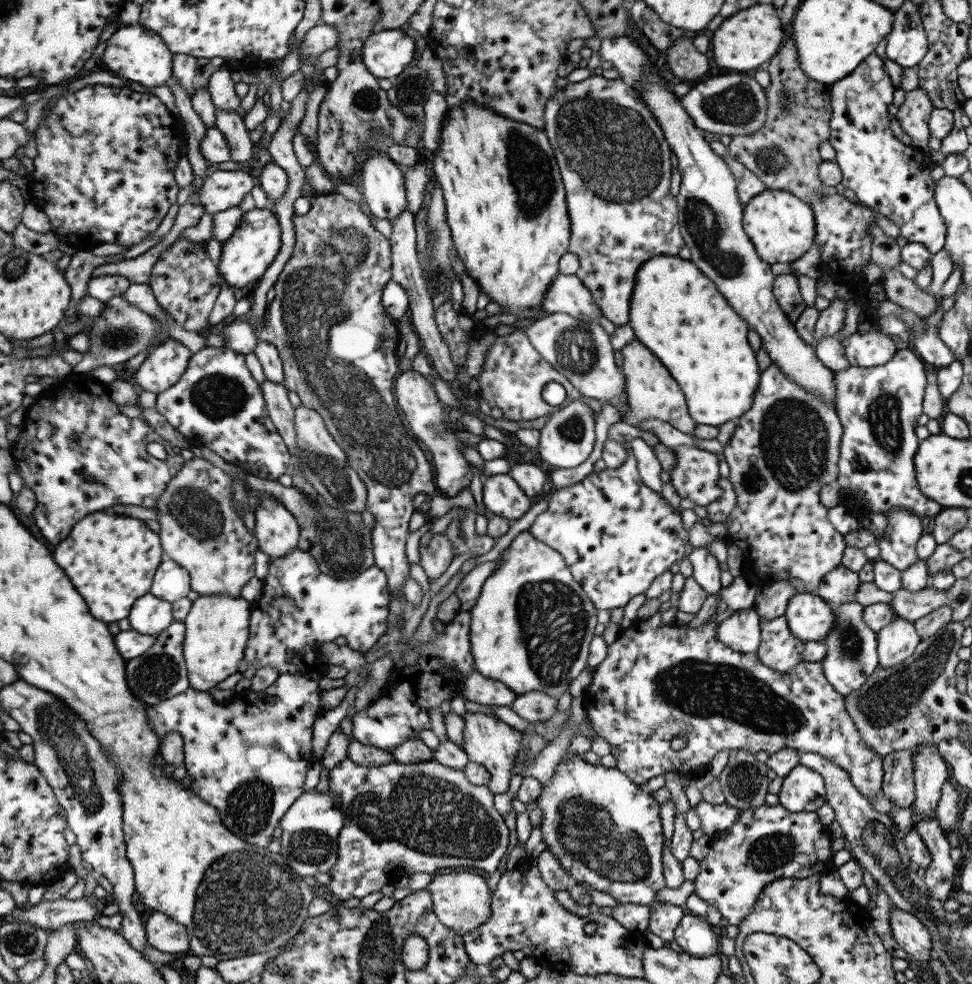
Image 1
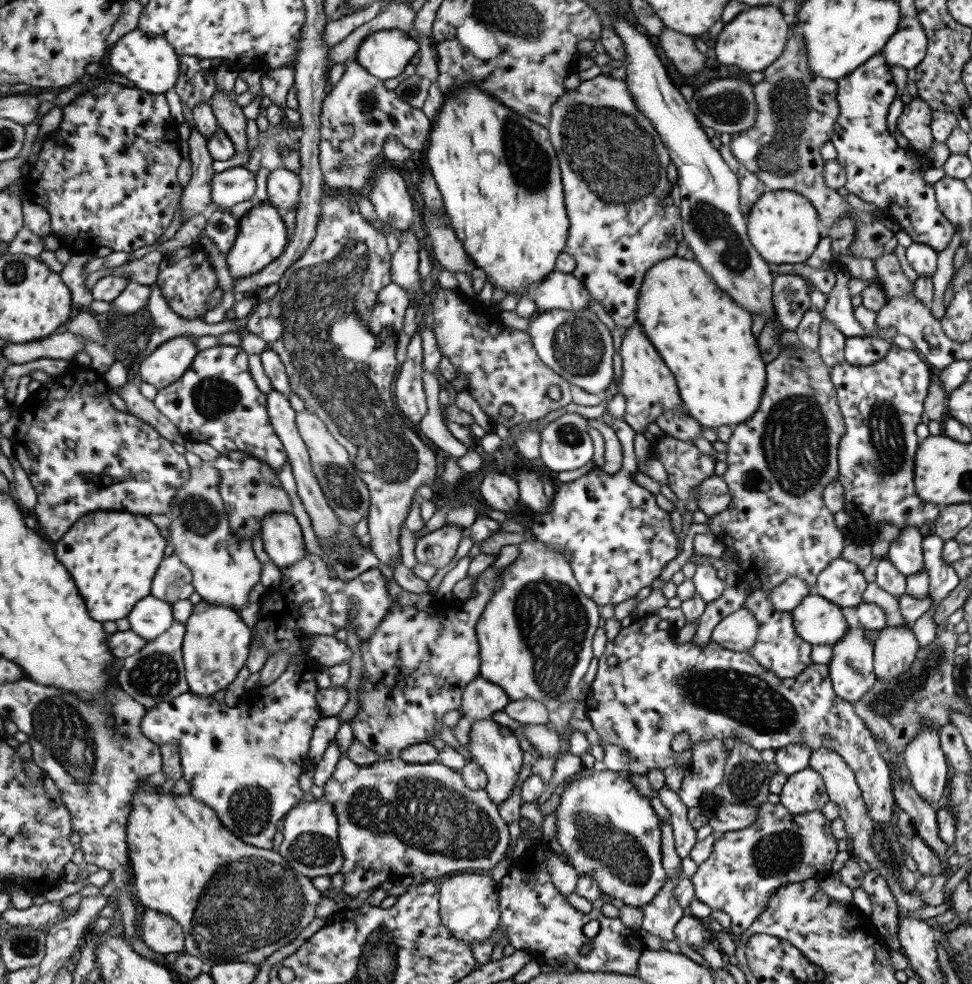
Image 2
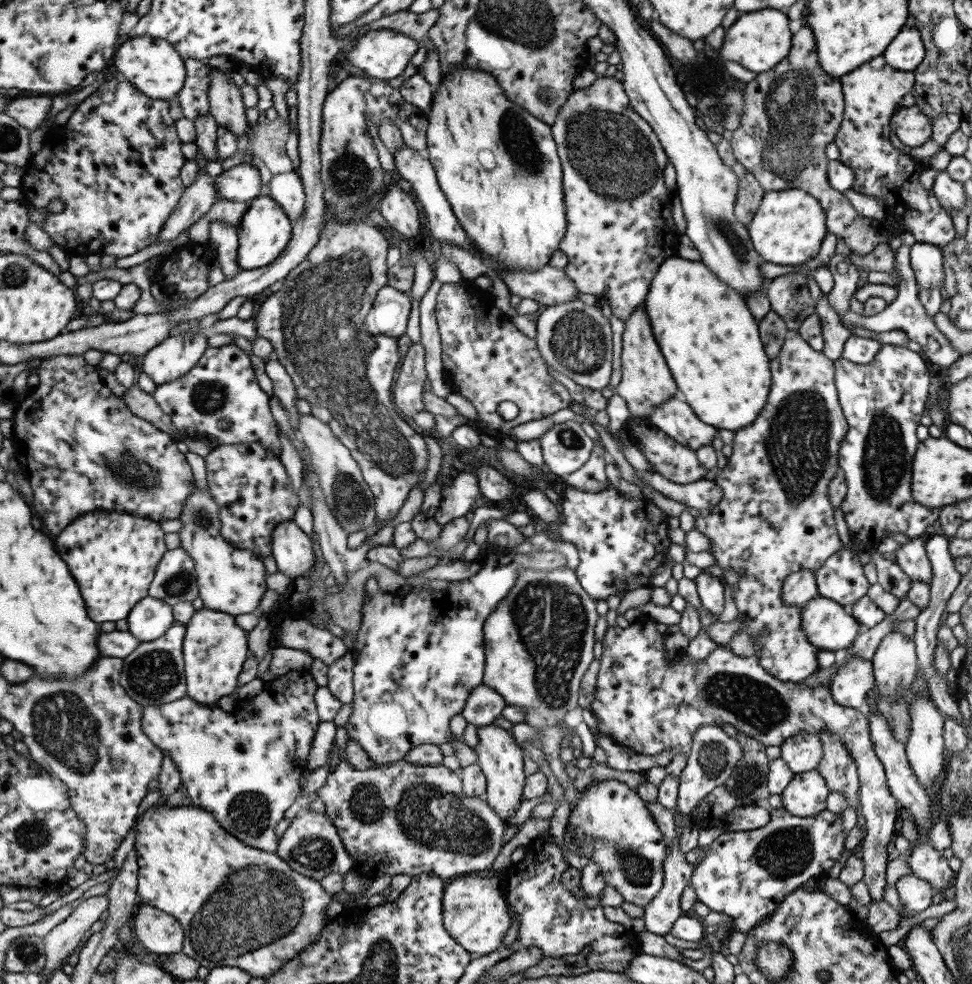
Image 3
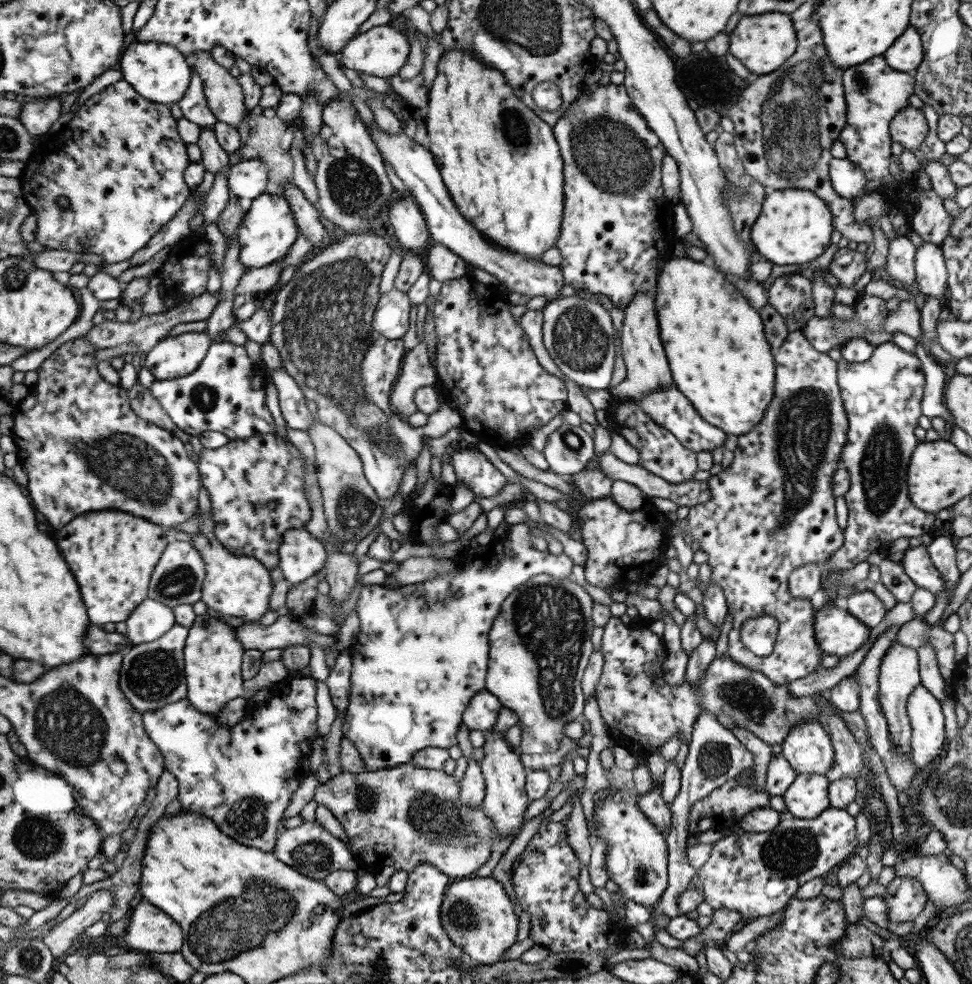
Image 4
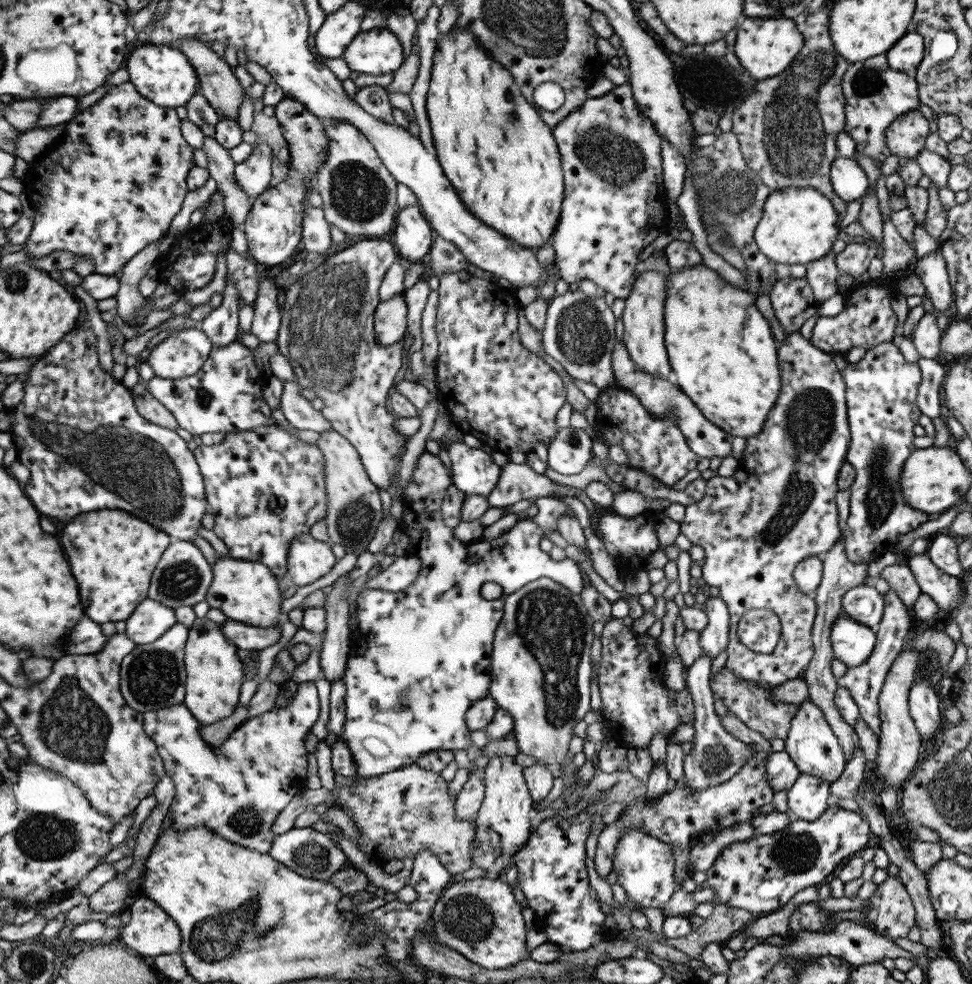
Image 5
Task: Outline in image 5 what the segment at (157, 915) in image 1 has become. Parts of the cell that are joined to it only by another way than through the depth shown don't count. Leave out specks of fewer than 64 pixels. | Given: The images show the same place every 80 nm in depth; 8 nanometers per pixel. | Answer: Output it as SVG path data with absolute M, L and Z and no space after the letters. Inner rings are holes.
M143 894L136 895L128 904L127 910L130 919L122 926L121 940L131 950L146 959L151 959L161 954L177 953L181 944L180 930L175 921L161 910L155 902Z

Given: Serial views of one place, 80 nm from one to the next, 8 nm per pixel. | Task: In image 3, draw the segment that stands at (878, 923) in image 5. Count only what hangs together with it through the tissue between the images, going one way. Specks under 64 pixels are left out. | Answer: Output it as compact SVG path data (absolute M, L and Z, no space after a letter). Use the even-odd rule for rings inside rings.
M913 874L903 875L898 878L894 887L903 908L909 910L912 916L931 906L934 888L927 881L921 880Z

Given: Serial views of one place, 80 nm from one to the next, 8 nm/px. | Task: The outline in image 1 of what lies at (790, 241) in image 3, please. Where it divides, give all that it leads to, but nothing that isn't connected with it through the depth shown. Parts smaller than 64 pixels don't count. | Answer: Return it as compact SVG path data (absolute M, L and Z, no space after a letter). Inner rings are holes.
M763 189L742 207L742 227L757 256L767 264L791 263L814 243L814 216L808 203L786 190Z

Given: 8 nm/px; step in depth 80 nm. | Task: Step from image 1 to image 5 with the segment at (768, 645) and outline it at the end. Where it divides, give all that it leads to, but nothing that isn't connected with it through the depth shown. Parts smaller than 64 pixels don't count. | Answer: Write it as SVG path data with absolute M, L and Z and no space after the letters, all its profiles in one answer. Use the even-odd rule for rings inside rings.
M799 332L786 335L778 344L776 355L781 388L761 430L752 437L744 438L745 448L733 475L729 478L717 475L707 480L703 498L685 506L683 519L678 523L680 533L692 545L703 548L702 581L706 584L706 591L715 592L728 611L729 637L724 666L744 681L770 689L789 679L801 678L812 659L814 648L811 630L816 602L812 594L803 594L797 590L792 572L794 566L805 561L805 558L825 555L839 539L834 498L838 492L839 467L846 460L849 444L845 385L832 355L814 347ZM752 609L768 609L778 617L780 635L771 654L749 650L739 642L736 635L741 616Z

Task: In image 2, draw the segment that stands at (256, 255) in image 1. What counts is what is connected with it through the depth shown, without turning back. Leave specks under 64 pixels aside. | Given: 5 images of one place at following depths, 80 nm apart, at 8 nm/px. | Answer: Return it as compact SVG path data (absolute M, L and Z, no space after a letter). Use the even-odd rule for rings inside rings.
M269 202L254 204L239 220L237 232L227 251L225 264L231 279L256 274L275 260L286 246L286 230L278 210Z

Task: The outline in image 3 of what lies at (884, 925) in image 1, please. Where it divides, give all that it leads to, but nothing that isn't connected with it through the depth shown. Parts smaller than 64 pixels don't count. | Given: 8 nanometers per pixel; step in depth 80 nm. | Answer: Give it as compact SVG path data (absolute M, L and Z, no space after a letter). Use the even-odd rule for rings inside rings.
M643 617L627 628L618 628L614 624L613 627L605 630L602 638L602 653L598 659L600 663L595 678L594 698L589 704L597 718L600 734L603 737L609 737L618 745L629 747L633 753L642 756L655 756L663 753L664 750L670 750L673 755L687 757L693 733L702 724L719 727L722 724L728 724L733 726L736 732L742 732L749 738L754 738L765 747L779 747L786 738L800 732L821 735L828 730L845 745L849 751L849 757L855 763L859 780L858 814L864 828L864 838L860 847L863 865L862 879L872 902L884 900L887 844L891 843L893 834L898 829L900 813L896 806L897 801L887 788L884 768L874 754L867 716L854 708L841 706L835 702L831 696L829 684L821 683L817 688L810 687L803 681L781 682L773 678L773 675L767 674L763 667L757 664L755 656L743 658L722 645L717 645L710 650L702 661L693 662L687 652L669 661L663 646L664 634L657 633L656 624L650 618Z

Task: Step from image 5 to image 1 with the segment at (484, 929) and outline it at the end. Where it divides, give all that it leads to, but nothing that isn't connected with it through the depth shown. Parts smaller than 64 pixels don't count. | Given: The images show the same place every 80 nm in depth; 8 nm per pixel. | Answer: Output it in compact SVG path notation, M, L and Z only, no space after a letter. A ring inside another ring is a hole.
M450 870L432 875L425 885L432 902L432 911L438 921L456 935L461 936L482 922L490 915L490 895L486 885L486 876L478 871Z

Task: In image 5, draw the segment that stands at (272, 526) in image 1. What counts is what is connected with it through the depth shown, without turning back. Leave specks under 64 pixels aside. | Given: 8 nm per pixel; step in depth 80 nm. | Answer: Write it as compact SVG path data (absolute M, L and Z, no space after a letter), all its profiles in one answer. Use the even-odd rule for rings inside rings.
M299 534L287 548L286 573L293 584L311 584L330 570L337 562L329 544L318 542L308 534Z

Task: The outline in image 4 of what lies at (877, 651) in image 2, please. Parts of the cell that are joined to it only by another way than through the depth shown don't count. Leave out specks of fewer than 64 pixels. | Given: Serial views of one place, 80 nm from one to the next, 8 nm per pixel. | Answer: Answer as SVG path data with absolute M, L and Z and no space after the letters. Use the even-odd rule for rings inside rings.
M897 640L893 641L881 657L878 666L877 682L878 701L885 715L889 736L891 742L894 744L895 752L899 752L911 764L913 762L909 746L911 727L908 716L906 715L906 698L915 687L920 686L916 650L901 645Z

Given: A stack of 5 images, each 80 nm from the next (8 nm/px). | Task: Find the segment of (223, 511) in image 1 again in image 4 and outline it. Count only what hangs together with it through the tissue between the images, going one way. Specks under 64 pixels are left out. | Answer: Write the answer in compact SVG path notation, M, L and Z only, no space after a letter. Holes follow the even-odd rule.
M200 516L199 534L193 535L193 540L190 542L203 563L204 577L200 584L200 600L207 605L207 609L214 610L220 615L237 617L246 620L247 623L258 624L260 617L270 610L267 601L273 584L269 570L254 558L231 554L215 539L213 529L214 522Z

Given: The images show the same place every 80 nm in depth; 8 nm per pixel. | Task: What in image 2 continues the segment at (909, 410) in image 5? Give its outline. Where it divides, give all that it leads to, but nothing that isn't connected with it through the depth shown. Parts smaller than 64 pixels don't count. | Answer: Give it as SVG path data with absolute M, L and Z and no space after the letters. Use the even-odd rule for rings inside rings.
M891 344L887 354L869 366L855 366L845 360L832 366L830 381L834 386L836 403L844 422L838 451L837 481L843 488L844 502L842 510L849 517L859 534L861 541L876 539L878 525L881 521L895 525L899 530L905 526L921 528L924 522L933 522L938 516L940 507L921 502L913 488L913 465L918 439L914 428L923 414L923 401L935 372L926 364L915 350L904 350ZM839 556L817 575L813 594L822 596L843 609L854 608L862 602L861 595L866 584L861 569Z

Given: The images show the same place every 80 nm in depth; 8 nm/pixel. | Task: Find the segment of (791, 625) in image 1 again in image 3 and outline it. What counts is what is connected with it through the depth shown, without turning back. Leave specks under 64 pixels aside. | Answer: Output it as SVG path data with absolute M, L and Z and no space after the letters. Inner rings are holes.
M821 596L804 603L799 617L805 638L818 649L831 650L837 655L853 644L859 628L840 604Z

